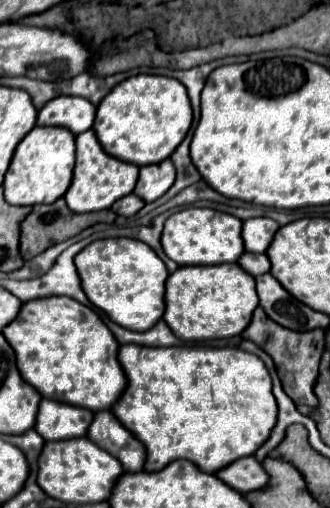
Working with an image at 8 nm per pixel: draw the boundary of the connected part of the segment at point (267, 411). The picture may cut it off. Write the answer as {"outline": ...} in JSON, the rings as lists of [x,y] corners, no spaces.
{"outline":[[[120,345],[118,349],[118,361],[126,373],[128,385],[124,389],[124,393],[120,395],[120,399],[112,405],[112,413],[114,417],[146,447],[146,461],[144,461],[144,471],[160,471],[164,469],[168,463],[172,463],[174,459],[188,459],[194,465],[198,465],[202,471],[206,473],[216,473],[222,467],[230,465],[232,461],[240,459],[240,457],[248,457],[254,455],[254,451],[264,443],[264,439],[268,437],[268,433],[272,431],[272,425],[276,423],[276,399],[272,397],[272,381],[270,375],[264,367],[264,363],[252,355],[246,353],[242,349],[234,349],[234,347],[206,347],[206,345],[194,345],[194,347],[144,347],[144,345]]]}

